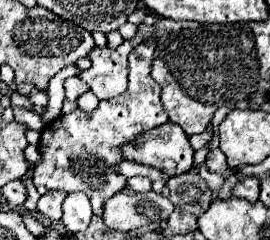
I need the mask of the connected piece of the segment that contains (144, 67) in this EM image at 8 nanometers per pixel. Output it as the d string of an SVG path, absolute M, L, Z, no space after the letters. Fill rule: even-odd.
M145 41L131 51L129 87L123 95L99 101L99 107L91 113L75 109L69 115L59 115L55 121L51 121L55 125L48 125L42 130L39 149L43 161L35 167L35 185L63 189L67 193L83 191L91 199L93 213L103 215L105 201L123 191L127 183L127 179L115 171L115 167L125 161L121 149L127 143L133 143L141 133L169 121L161 103L161 87L151 77L153 51L153 41Z

